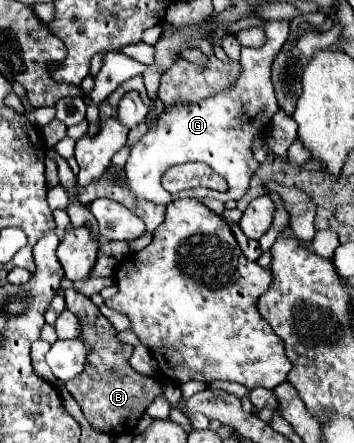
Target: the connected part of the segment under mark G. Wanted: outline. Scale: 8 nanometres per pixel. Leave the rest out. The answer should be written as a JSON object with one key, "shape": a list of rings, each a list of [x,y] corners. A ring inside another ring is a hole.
{"shape":[[[268,20],[264,26],[266,42],[262,48],[249,48],[242,46],[240,66],[242,72],[236,82],[216,96],[204,98],[194,104],[172,104],[164,108],[156,124],[132,146],[132,154],[126,162],[126,180],[128,188],[148,202],[170,204],[178,198],[214,198],[220,202],[226,200],[240,200],[250,184],[250,176],[258,170],[260,162],[252,156],[254,140],[262,138],[266,132],[272,116],[280,110],[274,88],[270,82],[270,66],[274,56],[280,52],[282,44],[288,36],[288,20]],[[186,162],[204,162],[214,172],[228,180],[226,192],[214,192],[208,188],[188,188],[176,194],[170,194],[162,188],[162,176],[170,166],[186,164]]]}

